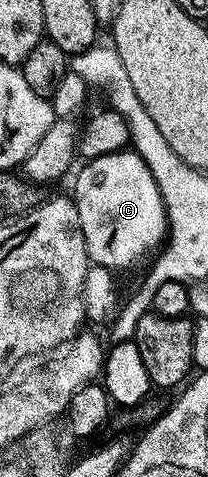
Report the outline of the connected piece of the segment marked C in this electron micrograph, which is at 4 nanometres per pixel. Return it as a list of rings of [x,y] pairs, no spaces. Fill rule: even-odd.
[[[134,149],[115,150],[100,158],[92,158],[75,178],[73,201],[77,216],[81,220],[81,232],[85,236],[88,259],[94,264],[103,265],[112,272],[123,270],[134,262],[139,262],[150,250],[158,251],[168,237],[167,208],[159,191],[157,180],[149,170],[149,164]]]

